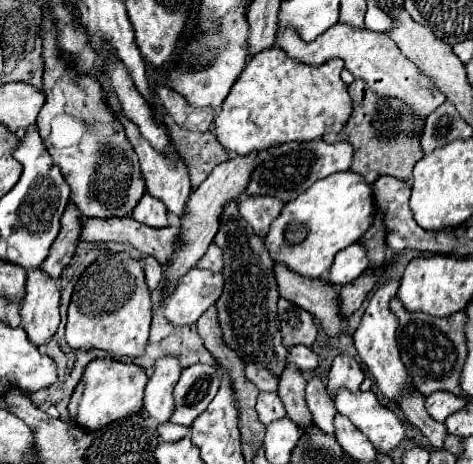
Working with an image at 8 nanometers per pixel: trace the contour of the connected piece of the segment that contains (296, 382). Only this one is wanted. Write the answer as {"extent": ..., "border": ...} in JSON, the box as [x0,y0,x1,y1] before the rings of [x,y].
{"extent":[278,365,312,427],"border":[[[286,365],[280,385],[278,385],[278,395],[286,407],[288,417],[298,425],[298,427],[310,427],[312,417],[306,407],[304,399],[304,387],[306,387],[306,377],[296,369],[296,365]]]}

